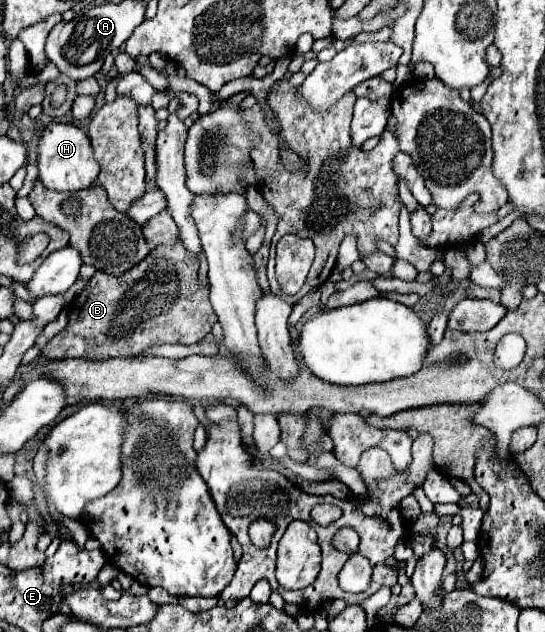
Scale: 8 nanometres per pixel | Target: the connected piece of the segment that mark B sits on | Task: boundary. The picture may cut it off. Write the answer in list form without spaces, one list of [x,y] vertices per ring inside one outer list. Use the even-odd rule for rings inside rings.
[[[180,240],[172,246],[158,246],[138,266],[124,272],[122,276],[96,272],[88,280],[80,296],[76,296],[76,300],[72,300],[66,310],[70,312],[66,328],[42,348],[42,356],[48,360],[132,358],[160,344],[198,344],[206,334],[210,334],[210,328],[218,320],[208,300],[208,290],[200,290],[198,262],[186,252]]]

